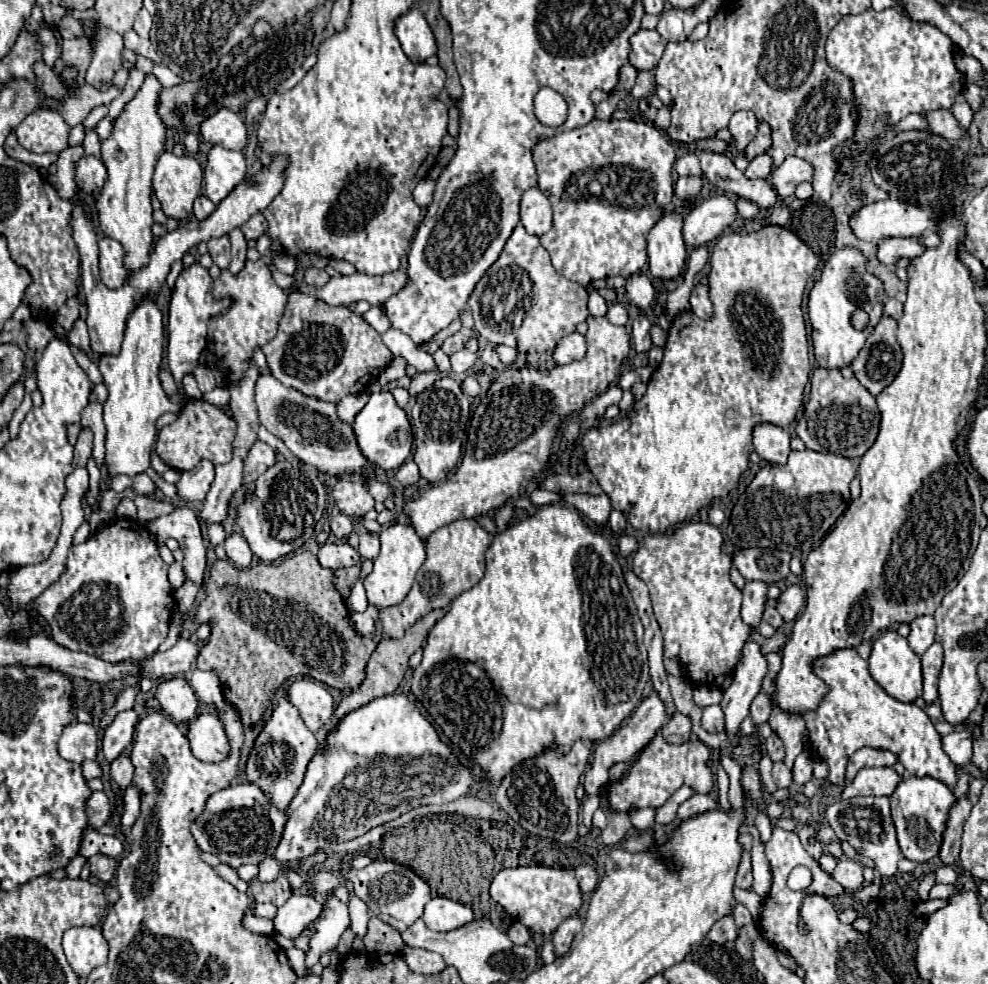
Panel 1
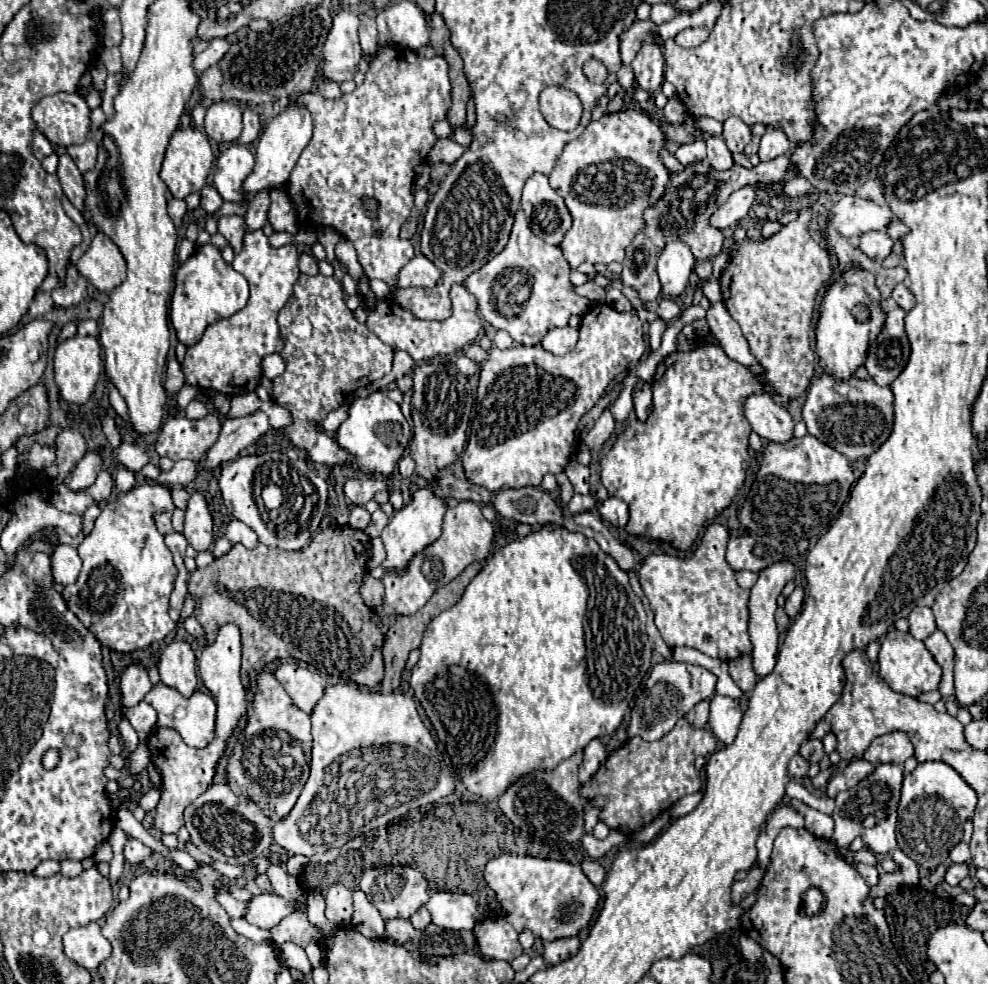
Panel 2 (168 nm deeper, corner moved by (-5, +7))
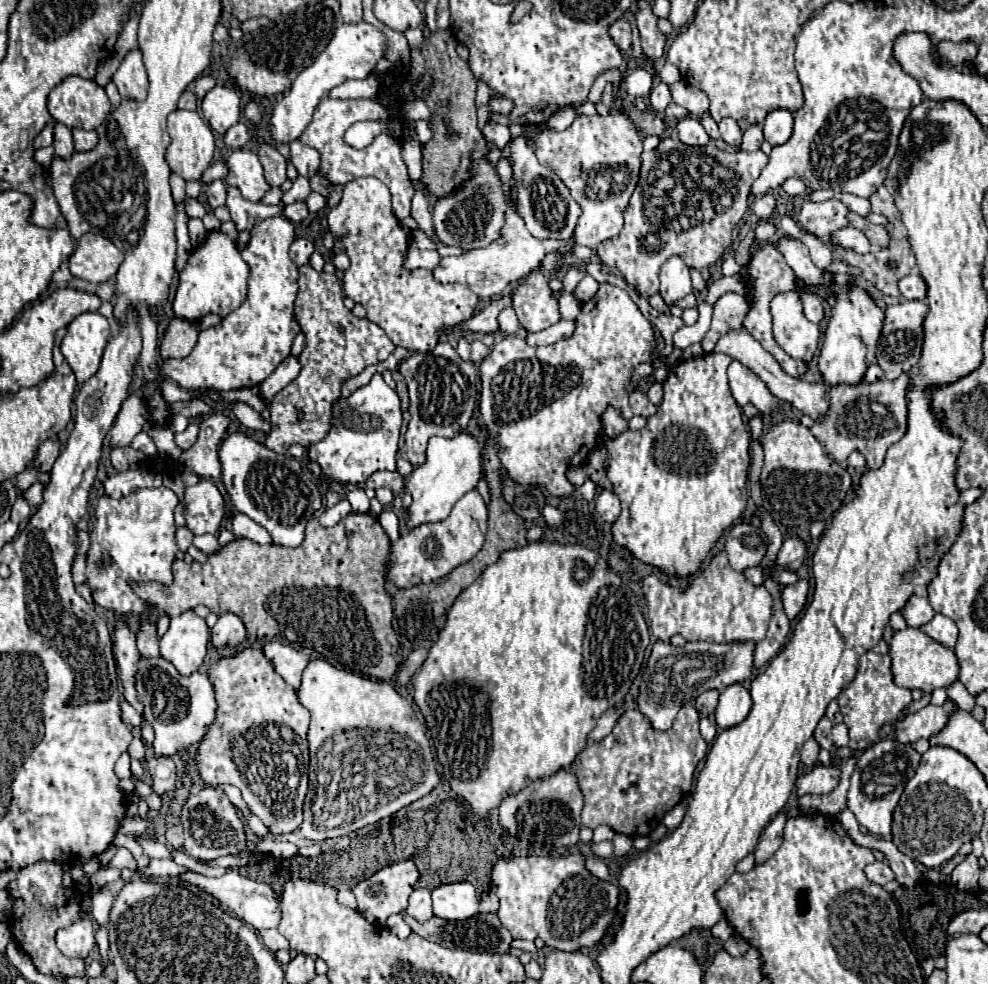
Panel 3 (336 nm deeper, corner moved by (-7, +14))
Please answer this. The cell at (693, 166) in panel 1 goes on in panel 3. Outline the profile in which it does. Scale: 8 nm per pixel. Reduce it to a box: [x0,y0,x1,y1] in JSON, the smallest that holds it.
[678,116,710,146]

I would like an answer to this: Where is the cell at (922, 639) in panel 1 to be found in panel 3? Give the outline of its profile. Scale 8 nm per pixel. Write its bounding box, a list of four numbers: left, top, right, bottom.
[902,596,936,628]

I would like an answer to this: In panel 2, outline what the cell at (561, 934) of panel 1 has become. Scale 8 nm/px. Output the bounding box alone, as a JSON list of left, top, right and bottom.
[544,937,580,967]

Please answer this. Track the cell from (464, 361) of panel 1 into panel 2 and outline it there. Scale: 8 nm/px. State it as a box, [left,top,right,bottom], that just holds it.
[464,343,488,363]

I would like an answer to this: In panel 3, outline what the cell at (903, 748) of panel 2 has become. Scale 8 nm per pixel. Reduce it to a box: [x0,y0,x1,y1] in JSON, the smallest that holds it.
[894,700,956,744]

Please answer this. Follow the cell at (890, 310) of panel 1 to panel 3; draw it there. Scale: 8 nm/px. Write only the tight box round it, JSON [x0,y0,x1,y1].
[898,272,926,300]

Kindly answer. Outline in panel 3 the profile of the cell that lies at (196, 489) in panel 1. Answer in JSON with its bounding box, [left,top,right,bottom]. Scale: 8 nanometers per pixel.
[260,356,300,404]

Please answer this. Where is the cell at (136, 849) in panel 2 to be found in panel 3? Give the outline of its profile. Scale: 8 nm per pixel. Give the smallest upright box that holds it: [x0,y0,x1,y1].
[180,786,246,860]

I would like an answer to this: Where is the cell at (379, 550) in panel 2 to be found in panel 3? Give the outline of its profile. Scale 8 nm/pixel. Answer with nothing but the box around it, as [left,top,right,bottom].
[378,510,400,542]

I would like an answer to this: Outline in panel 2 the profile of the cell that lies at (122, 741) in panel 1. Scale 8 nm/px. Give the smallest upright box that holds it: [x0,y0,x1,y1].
[120,661,152,707]

